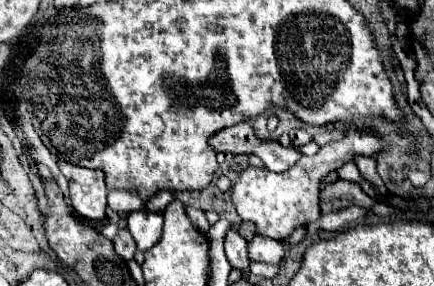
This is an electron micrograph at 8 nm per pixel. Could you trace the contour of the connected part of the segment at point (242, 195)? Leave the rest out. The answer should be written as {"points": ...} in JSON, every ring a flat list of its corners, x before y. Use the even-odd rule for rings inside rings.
{"points":[[347,129,341,143,329,143,321,147,313,157,301,157,297,165,283,173,273,173,267,169,255,169,247,167,239,179,235,181,235,189,231,189,233,205,241,219,249,219,257,225,257,233,283,241,287,239,295,227,309,225,319,219,319,181,327,173,343,167,347,161,353,161,357,155,375,157,383,149,383,139,373,135,371,131,363,131,361,135,355,135,355,129]]}

